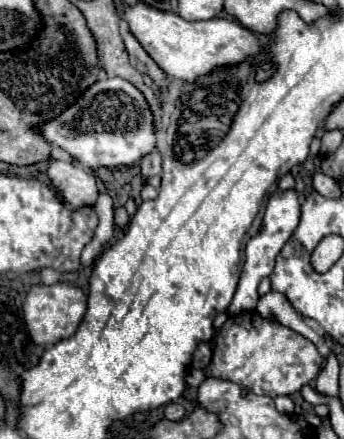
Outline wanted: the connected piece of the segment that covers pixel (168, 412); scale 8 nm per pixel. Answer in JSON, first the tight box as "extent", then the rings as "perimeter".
{"extent":[165,403,185,421],"perimeter":[[[169,403],[165,407],[165,417],[169,421],[181,421],[185,417],[185,407],[181,403]]]}

